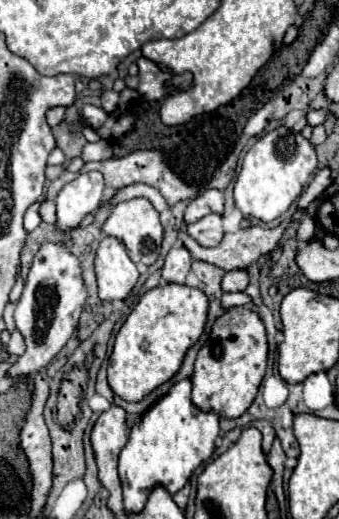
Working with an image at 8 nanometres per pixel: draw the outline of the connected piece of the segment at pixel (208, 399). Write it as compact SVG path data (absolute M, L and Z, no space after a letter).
M253 307L227 309L211 329L207 343L199 349L193 373L193 403L201 411L215 411L223 417L239 417L257 395L267 369L267 335L261 317Z

